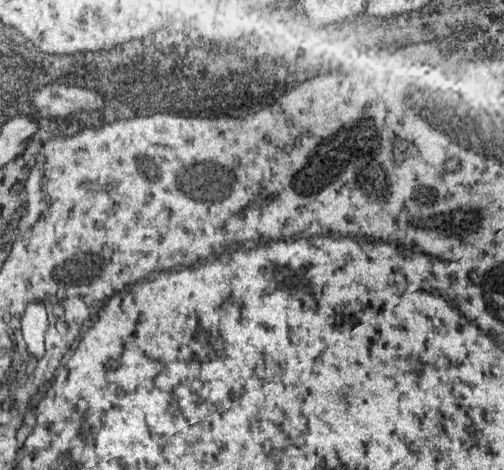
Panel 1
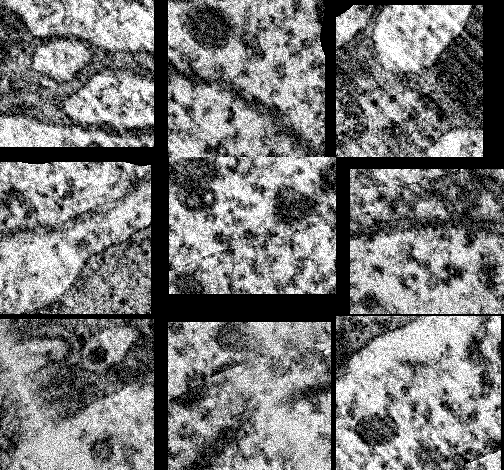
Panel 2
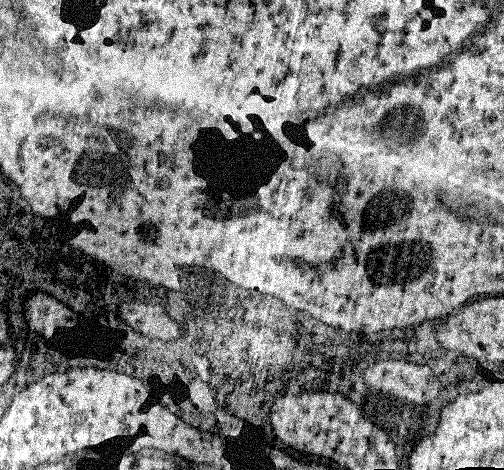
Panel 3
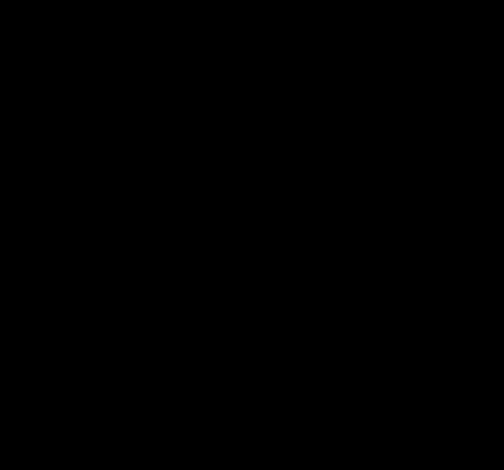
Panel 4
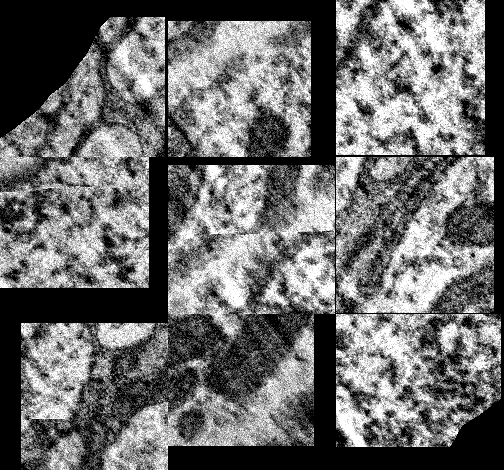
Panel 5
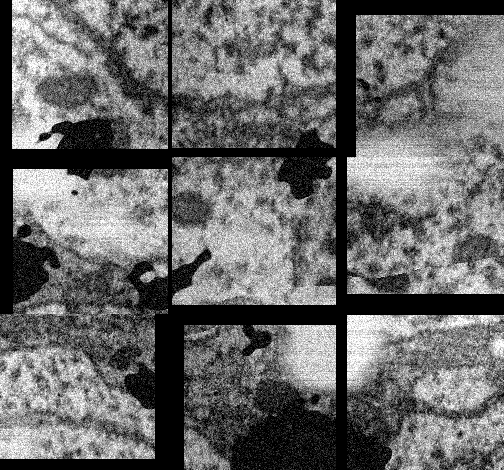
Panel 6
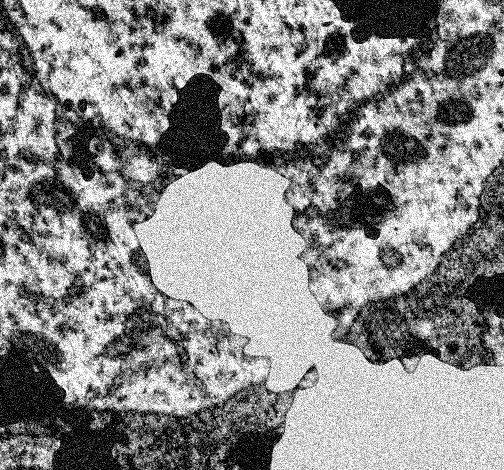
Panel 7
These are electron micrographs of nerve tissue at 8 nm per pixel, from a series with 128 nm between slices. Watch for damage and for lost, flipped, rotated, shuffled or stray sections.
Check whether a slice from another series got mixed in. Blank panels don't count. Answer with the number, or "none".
none

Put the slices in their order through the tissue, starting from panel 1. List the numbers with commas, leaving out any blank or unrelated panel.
1, 5, 3, 2, 6, 7

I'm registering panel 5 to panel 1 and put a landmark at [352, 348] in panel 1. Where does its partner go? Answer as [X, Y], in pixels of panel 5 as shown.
[28, 237]

